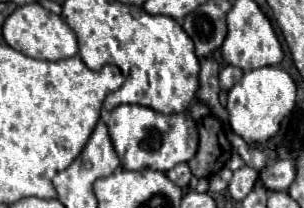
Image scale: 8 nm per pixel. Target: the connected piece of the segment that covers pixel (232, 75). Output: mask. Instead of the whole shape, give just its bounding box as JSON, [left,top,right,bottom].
[219,64,243,90]

